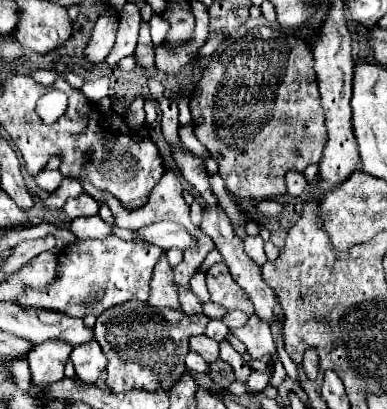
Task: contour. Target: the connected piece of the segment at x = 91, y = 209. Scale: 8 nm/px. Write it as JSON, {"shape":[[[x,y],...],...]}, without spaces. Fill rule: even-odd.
{"shape":[[[82,193],[76,199],[68,199],[64,205],[64,211],[68,217],[88,217],[88,215],[98,215],[98,203],[88,197],[86,193]]]}

